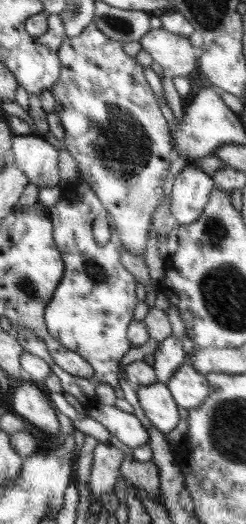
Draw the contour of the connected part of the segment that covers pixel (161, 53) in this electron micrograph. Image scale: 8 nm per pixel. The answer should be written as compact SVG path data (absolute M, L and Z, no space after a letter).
M163 27L147 32L139 42L142 50L149 53L153 58L153 62L157 63L163 69L163 78L161 80L164 89L164 98L169 108L172 110L175 119L181 120L184 103L173 84L173 79L177 77L186 77L199 66L197 52L195 48L193 48L192 42L189 38L183 38L183 36L172 34Z

